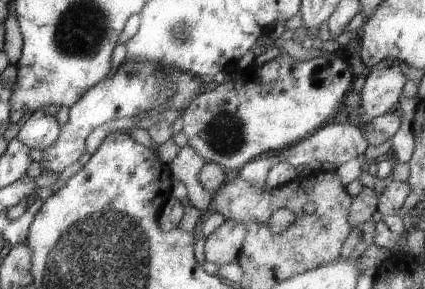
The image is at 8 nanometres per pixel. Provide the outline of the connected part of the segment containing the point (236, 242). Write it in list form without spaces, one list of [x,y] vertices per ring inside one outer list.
[[[226,219],[224,224],[206,237],[206,261],[219,267],[237,261],[246,234],[241,223]]]

